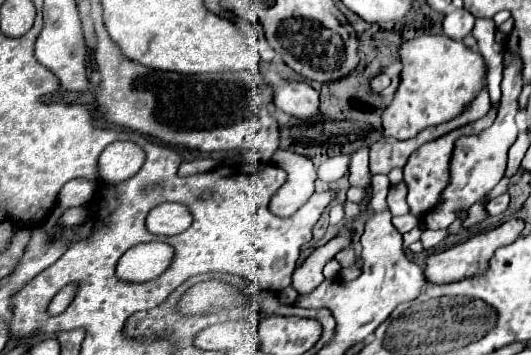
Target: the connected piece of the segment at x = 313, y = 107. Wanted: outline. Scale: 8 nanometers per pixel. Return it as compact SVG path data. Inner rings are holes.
M287 82L285 86L275 88L275 104L279 110L301 118L311 120L321 116L319 112L319 92L307 82Z

